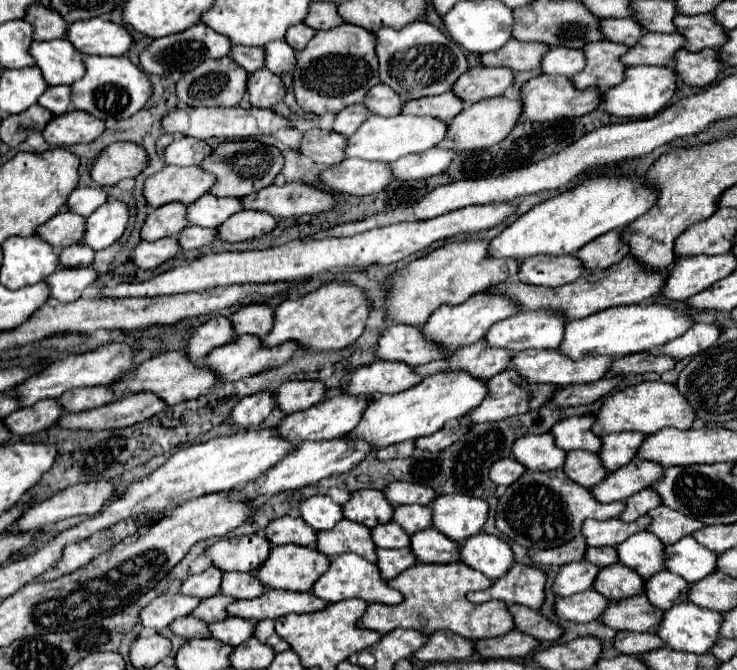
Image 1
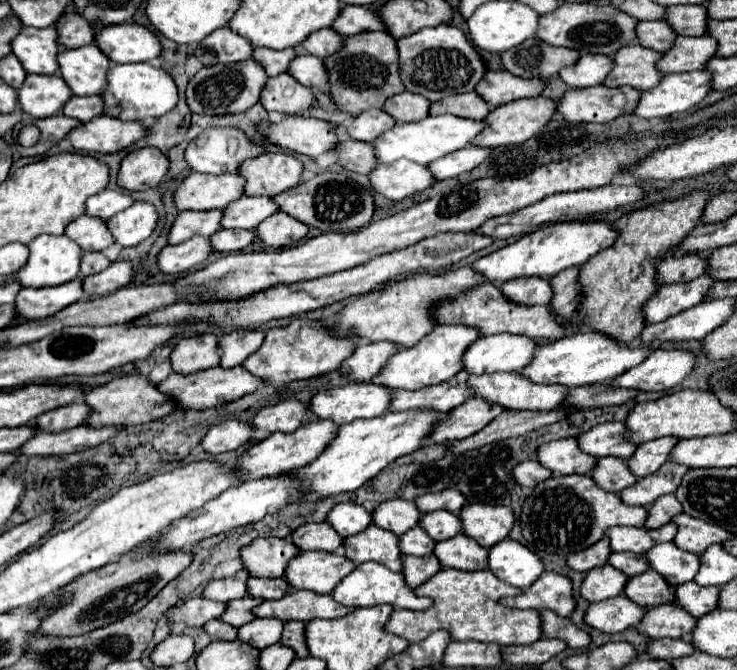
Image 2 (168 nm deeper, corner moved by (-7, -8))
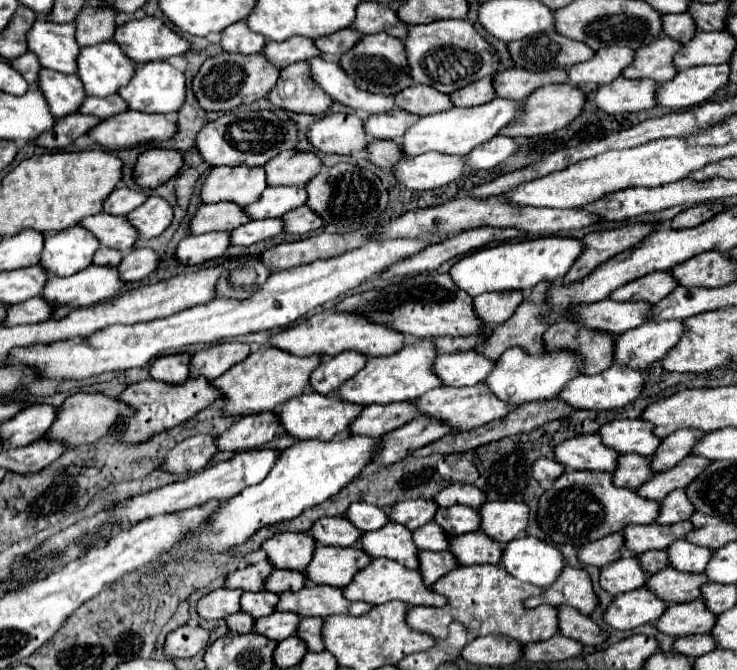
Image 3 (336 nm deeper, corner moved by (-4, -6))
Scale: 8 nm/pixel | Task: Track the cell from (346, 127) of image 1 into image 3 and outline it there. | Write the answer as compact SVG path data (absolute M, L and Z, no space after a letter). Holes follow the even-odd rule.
M390 110L384 114L374 114L368 116L368 120L364 122L366 126L366 134L370 140L374 138L384 138L384 140L400 140L404 136L404 132L418 120L420 116L410 114L406 110Z

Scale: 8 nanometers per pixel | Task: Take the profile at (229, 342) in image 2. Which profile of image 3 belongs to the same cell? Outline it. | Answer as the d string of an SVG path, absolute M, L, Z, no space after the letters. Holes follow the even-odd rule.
M224 342L212 348L200 350L190 358L188 378L204 376L206 380L214 380L222 376L226 370L230 370L232 366L236 366L238 362L242 362L248 354L250 354L250 346L238 344L238 342Z

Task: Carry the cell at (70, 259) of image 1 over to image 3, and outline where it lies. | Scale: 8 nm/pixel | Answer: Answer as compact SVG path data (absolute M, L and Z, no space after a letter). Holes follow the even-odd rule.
M102 246L94 256L94 264L102 264L102 266L118 266L120 262L122 262L122 252L106 246Z

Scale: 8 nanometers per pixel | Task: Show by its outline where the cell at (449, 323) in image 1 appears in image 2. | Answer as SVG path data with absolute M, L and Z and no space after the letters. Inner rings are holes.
M439 324L435 326L423 340L419 340L411 348L401 348L375 376L375 384L383 384L387 388L405 388L405 390L419 390L431 384L439 384L443 380L449 380L459 370L463 370L463 356L467 348L481 336L481 332L473 326L463 324Z

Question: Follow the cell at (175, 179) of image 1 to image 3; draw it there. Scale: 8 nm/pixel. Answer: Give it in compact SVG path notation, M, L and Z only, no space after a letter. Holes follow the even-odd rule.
M218 166L212 168L202 186L202 202L236 202L248 206L256 202L266 188L264 170L250 166Z

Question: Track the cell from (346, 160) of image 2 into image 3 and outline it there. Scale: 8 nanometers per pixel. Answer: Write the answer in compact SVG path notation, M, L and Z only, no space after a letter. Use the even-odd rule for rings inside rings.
M372 140L368 152L370 162L378 168L392 168L400 158L404 158L404 150L394 140Z

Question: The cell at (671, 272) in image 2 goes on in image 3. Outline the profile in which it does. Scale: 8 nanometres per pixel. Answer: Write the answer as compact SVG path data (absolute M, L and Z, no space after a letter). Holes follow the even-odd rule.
M656 272L656 274L642 276L638 280L632 280L626 286L620 286L608 298L614 302L634 300L634 302L656 304L664 296L668 296L674 288L676 288L676 280L670 276L670 272Z

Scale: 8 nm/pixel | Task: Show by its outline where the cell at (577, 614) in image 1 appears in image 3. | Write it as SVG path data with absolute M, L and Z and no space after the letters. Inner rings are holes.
M638 588L632 592L624 592L616 596L616 600L608 606L604 620L618 630L632 630L636 626L658 620L668 604L658 598L648 588Z

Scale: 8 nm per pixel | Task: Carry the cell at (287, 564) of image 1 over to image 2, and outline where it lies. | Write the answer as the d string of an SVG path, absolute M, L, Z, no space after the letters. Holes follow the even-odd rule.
M299 552L285 568L285 580L293 590L311 590L331 594L341 578L345 578L355 564L339 552Z

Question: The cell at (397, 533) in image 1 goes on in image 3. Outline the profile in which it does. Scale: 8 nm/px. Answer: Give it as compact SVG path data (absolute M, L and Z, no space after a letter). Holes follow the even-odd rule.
M428 522L424 526L420 526L418 530L414 530L414 542L420 550L448 550L450 544L450 536L440 530L440 526L436 522Z

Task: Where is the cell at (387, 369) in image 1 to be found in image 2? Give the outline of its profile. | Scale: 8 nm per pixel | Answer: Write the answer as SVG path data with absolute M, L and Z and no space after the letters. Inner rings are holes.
M349 382L339 388L329 388L311 398L309 408L319 418L329 418L337 424L349 424L357 418L375 418L391 406L393 390L373 382Z

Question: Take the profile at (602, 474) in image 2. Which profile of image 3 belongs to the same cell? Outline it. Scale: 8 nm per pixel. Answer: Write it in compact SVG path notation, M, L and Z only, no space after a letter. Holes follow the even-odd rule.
M622 454L618 458L618 468L614 472L616 486L624 488L640 488L644 482L648 482L654 476L654 470L650 468L650 456L642 454Z

